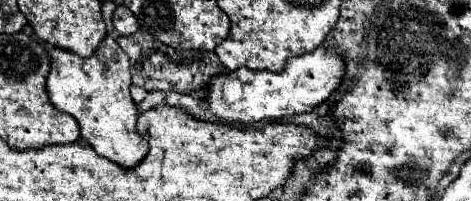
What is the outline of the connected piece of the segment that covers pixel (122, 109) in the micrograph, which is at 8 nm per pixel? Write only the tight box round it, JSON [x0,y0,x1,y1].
[46,32,148,168]

